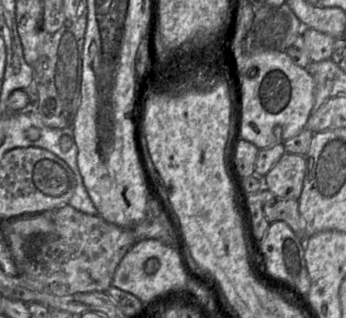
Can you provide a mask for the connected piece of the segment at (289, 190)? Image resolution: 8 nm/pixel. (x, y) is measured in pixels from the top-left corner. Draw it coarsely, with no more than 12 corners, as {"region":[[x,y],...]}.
{"region":[[285,153],[263,178],[276,199],[298,200],[305,156]]}

